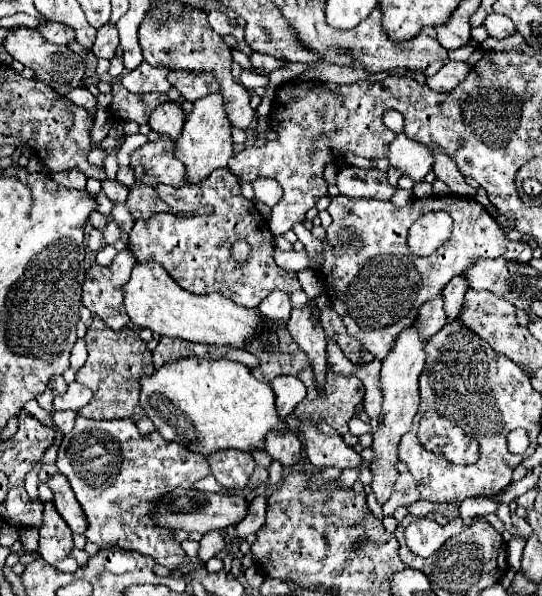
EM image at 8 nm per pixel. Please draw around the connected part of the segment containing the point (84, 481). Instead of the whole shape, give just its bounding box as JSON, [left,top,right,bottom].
[57,417,209,569]

